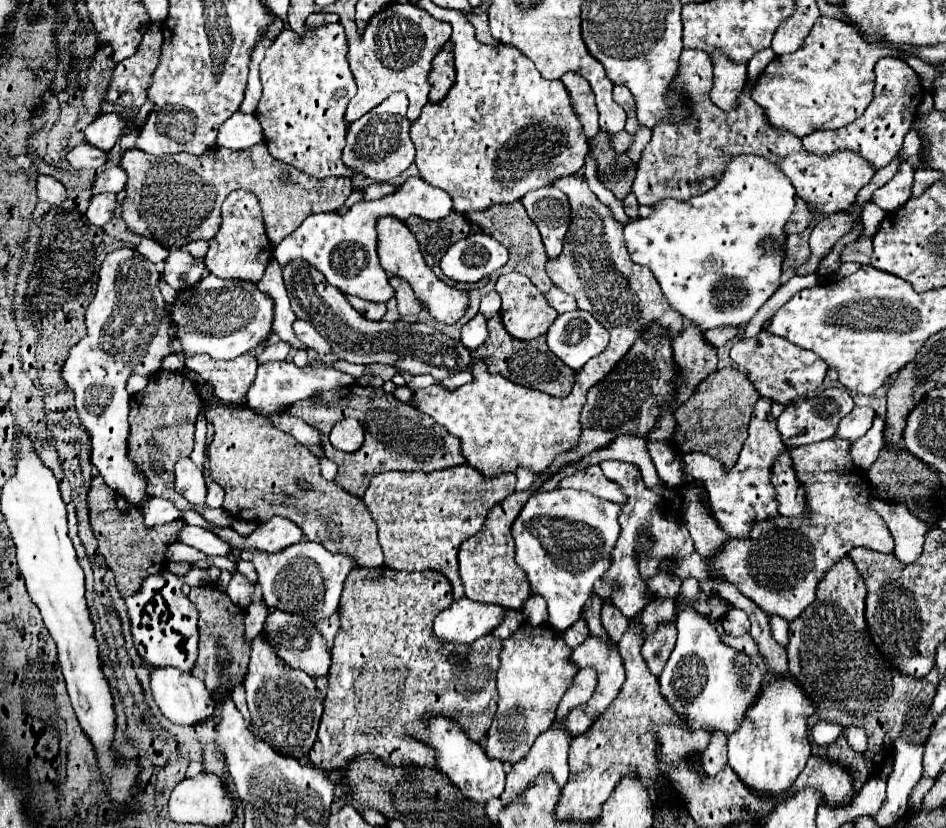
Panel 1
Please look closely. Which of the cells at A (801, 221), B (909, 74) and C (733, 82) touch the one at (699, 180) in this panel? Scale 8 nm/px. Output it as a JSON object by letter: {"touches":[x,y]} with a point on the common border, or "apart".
{"A":{"touches":[803,199]},"B":{"touches":[837,151]},"C":{"touches":[710,90]}}

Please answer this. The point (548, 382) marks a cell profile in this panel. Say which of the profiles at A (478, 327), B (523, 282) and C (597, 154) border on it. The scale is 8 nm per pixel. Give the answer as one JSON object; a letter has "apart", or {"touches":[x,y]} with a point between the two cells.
{"A":{"touches":[486,338]},"B":{"touches":[516,337]},"C":"apart"}

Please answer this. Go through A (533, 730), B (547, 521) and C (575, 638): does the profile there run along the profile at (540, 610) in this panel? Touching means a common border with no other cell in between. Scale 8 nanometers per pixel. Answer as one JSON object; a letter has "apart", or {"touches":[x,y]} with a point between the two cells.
{"A":{"touches":[535,625]},"B":{"touches":[545,604]},"C":"apart"}

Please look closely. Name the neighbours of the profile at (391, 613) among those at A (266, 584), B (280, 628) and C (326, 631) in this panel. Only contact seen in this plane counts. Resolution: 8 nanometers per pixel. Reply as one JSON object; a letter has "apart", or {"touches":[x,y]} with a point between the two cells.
{"A":{"touches":[342,588]},"B":{"touches":[330,663]},"C":{"touches":[337,631]}}

